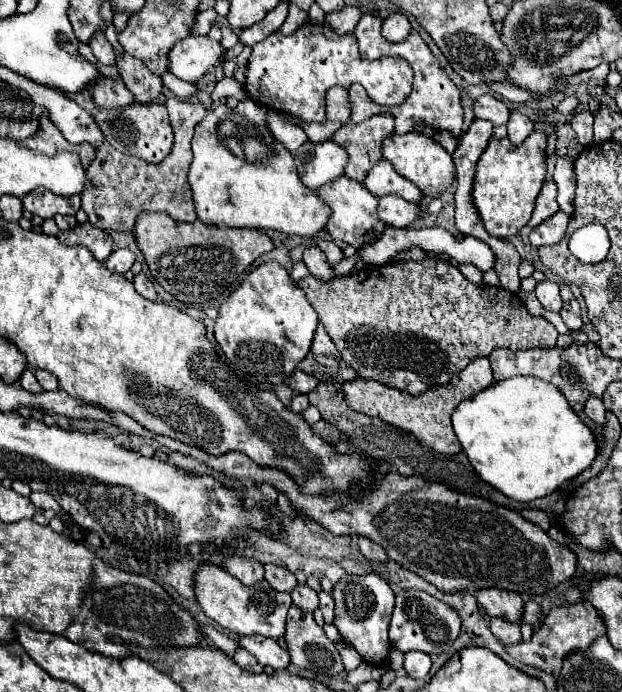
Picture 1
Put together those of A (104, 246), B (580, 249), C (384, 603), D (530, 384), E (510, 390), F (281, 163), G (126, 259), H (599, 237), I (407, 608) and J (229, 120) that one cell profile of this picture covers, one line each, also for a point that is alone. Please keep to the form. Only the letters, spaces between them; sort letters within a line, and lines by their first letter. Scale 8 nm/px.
A
B H
C
D E
F J
G
I

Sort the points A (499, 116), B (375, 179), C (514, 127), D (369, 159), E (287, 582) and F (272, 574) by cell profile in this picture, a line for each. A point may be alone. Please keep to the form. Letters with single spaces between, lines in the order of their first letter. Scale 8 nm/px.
A
B
C
D
E F

